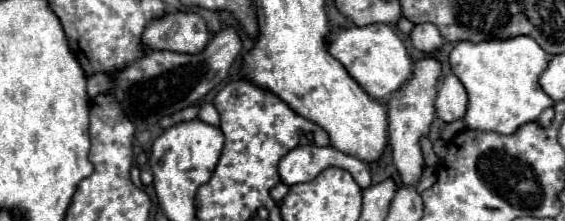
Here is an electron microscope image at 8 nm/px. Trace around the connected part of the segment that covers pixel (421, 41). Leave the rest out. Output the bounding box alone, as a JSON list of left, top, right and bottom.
[410,23,444,55]

